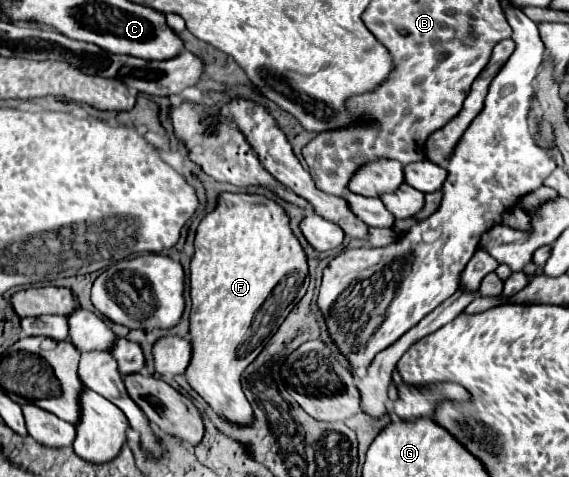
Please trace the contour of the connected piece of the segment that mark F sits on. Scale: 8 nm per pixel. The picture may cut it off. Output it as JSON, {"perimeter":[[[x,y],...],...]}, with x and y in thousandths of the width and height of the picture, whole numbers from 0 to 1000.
{"perimeter":[[[390,407],[387,428],[376,444],[369,444],[348,474],[344,503],[341,503],[341,537],[334,549],[334,688],[330,709],[337,721],[337,751],[323,780],[327,801],[334,813],[380,864],[387,876],[411,893],[443,893],[446,868],[443,851],[432,839],[422,805],[422,788],[432,767],[457,742],[450,738],[453,725],[443,730],[443,671],[460,633],[475,621],[482,600],[504,581],[522,570],[541,574],[538,532],[527,507],[517,499],[503,444],[478,419],[460,411],[439,407]]]}

